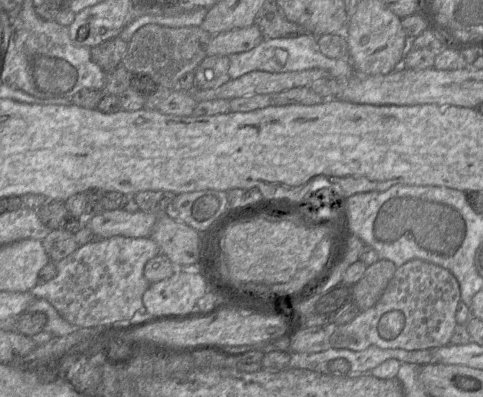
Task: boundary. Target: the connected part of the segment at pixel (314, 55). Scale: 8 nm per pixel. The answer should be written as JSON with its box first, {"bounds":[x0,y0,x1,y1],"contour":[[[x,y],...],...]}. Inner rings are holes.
{"bounds":[229,34,354,79],"contour":[[[303,34],[297,37],[264,39],[249,51],[229,55],[229,59],[229,76],[231,79],[237,79],[252,71],[282,73],[312,68],[324,69],[335,79],[347,79],[354,74],[351,59],[349,57],[349,50],[347,59],[329,58],[320,51],[317,43],[317,36],[313,34]]]}

